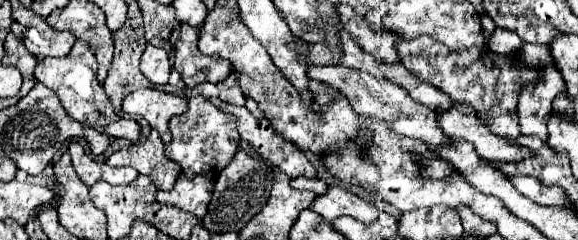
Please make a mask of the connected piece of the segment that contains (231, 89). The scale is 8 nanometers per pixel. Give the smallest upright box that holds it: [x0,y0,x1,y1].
[219,71,245,105]

